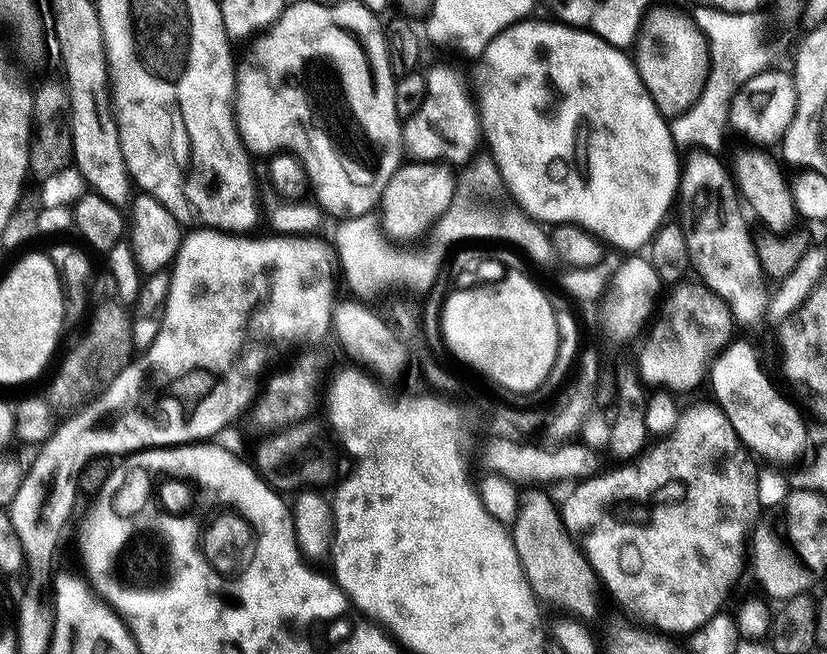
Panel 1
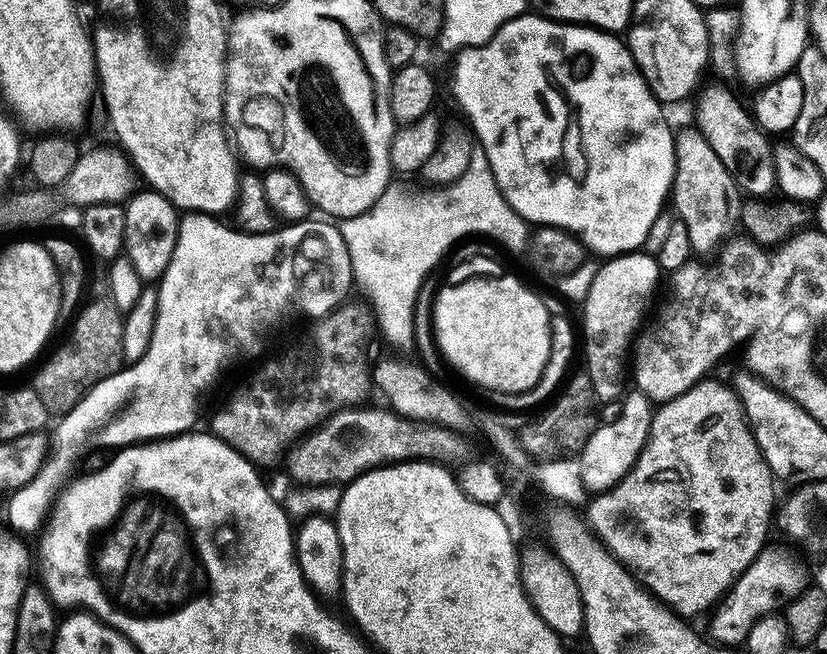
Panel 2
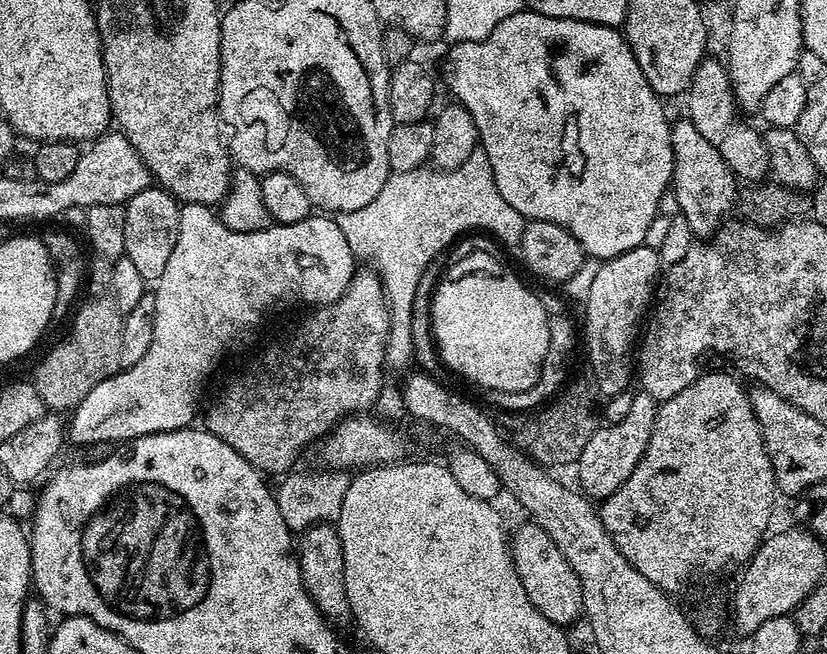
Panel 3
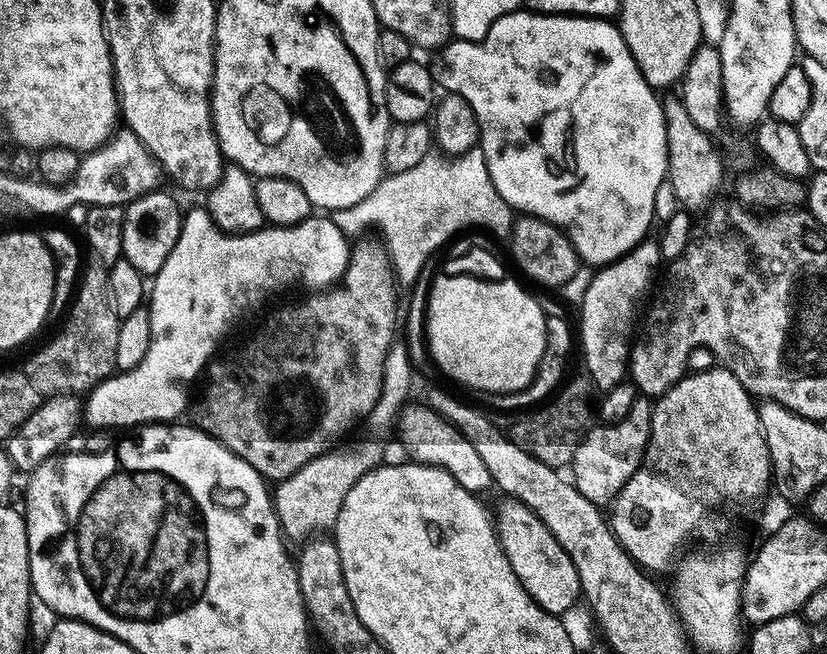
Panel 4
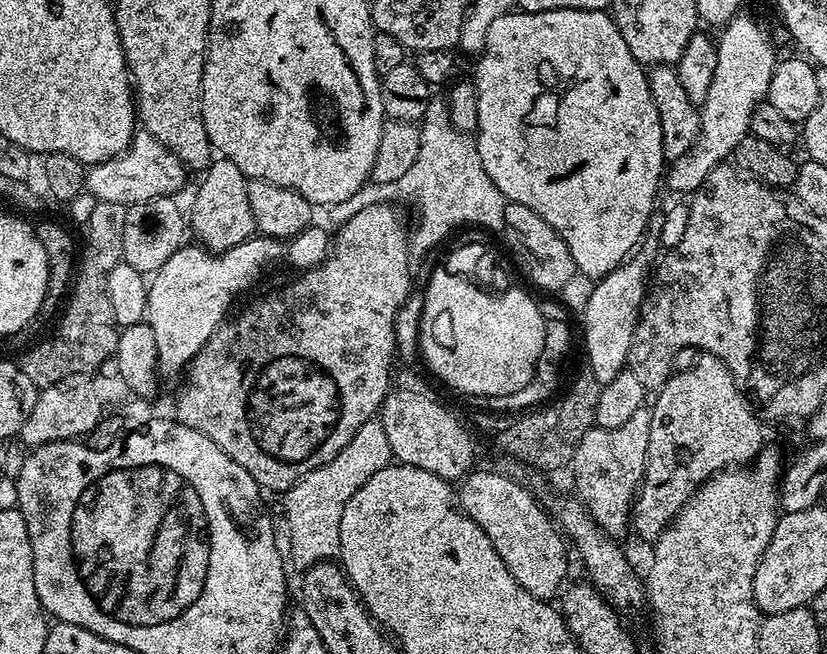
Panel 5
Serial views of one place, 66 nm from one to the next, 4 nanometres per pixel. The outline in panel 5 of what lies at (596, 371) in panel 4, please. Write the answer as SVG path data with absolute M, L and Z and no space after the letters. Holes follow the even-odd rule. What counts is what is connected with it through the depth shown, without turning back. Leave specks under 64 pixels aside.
M663 211L652 212L647 220L643 242L637 252L595 283L592 296L582 311L584 348L589 364L587 367L600 384L610 382L616 374L624 370L627 363L633 330L636 328L636 321L639 320L640 307L648 288L648 275L661 251L660 240L664 217Z

